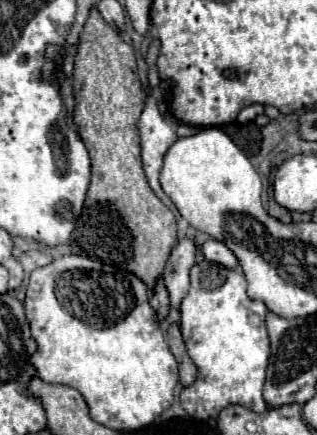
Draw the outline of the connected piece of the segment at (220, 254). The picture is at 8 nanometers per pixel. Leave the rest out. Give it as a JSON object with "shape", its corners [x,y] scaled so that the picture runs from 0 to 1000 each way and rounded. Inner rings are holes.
{"shape":[[[659,552],[659,556],[647,556],[647,561],[640,561],[640,584],[647,584],[647,593],[653,593],[659,602],[685,602],[685,607],[697,607],[697,611],[710,611],[710,616],[741,621],[741,616],[754,611],[741,584],[735,584],[703,556],[691,556],[691,552]]]}

